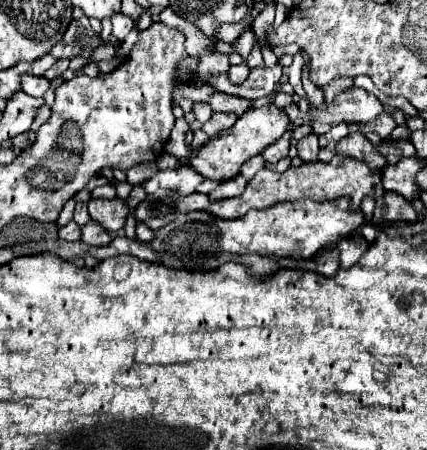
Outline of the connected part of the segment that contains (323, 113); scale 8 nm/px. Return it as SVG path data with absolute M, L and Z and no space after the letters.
M350 87L348 91L336 95L332 107L322 105L312 113L312 117L320 123L336 125L336 123L372 123L378 115L384 113L382 101L364 91Z

